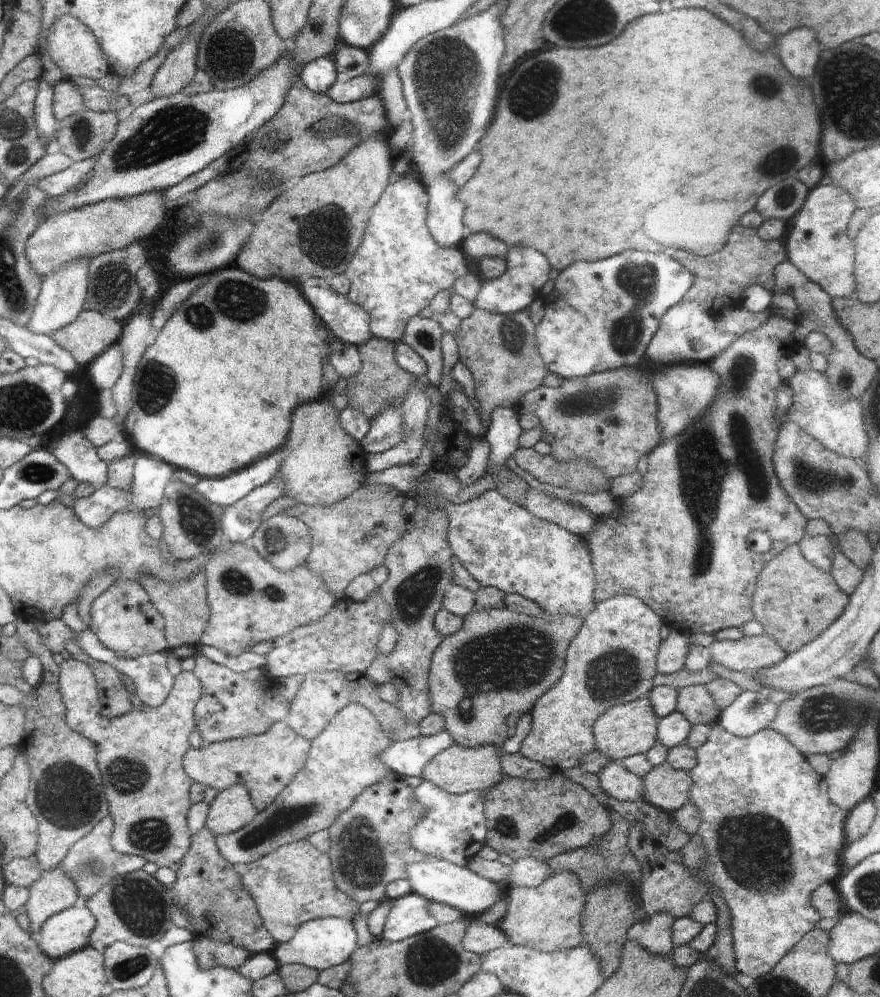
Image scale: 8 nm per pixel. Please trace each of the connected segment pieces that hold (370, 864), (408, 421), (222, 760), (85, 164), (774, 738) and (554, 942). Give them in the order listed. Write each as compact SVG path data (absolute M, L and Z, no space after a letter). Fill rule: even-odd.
M396 772L366 787L354 802L342 811L329 828L331 846L327 855L331 860L335 885L360 904L366 901L381 902L390 882L407 878L406 867L412 863L427 861L432 856L420 852L411 845L412 829L426 816L427 806L415 799L414 789Z
M426 375L422 378L417 378L416 382L409 388L405 397L401 400L403 410L403 439L394 447L381 453L367 453L365 456L365 468L368 473L377 473L386 470L387 468L395 467L396 465L407 465L408 463L416 462L420 456L425 441L423 433L426 426L426 417L432 401L430 399L430 390L436 390L436 385L432 381L428 381Z
M282 719L271 724L268 730L256 736L230 739L207 745L202 744L200 747L191 746L184 755L183 767L194 783L203 784L206 788L216 787L221 791L241 782L248 789L255 809L261 811L277 797L277 794L287 784L290 784L294 775L305 765L310 749L311 741L296 734L288 726L287 719Z
M96 155L86 160L73 162L68 168L39 180L37 185L41 191L56 199L71 194L83 184L98 159L99 156Z
M714 724L709 730L708 740L695 751L697 752L697 764L690 770L693 782L691 783L691 798L689 800L690 803L694 803L699 808L699 811L702 811L703 821L702 824L699 824L696 835L701 836L706 849L705 854L699 856L700 860L705 860L705 866L696 871L691 867L686 868L689 870L691 878L694 878L699 884L699 888L704 888L707 898L711 900L710 887L724 897L730 910L729 915L732 916L731 935L735 950L735 970L738 970L738 974L742 972L746 976L752 976L752 980L754 980L764 976L766 972L770 972L778 964L778 960L782 960L782 956L794 948L794 945L798 944L798 941L808 931L814 930L816 924L820 922L821 912L816 910L816 907L811 903L811 896L822 883L834 883L838 876L843 873L840 854L847 844L844 840L844 828L845 818L849 813L842 810L837 804L831 803L826 779L823 776L818 776L810 768L810 764L806 762L803 754L794 745L791 745L786 737L774 729L764 729L751 737L739 737L730 734L724 727Z
M562 871L550 875L542 884L536 887L527 887L515 885L510 888L508 894L508 907L506 918L498 924L498 928L502 928L502 932L506 934L506 938L512 944L526 944L526 938L530 940L532 932L534 932L534 924L542 922L542 938L534 938L538 940L538 950L566 950L566 948L579 947L584 944L584 933L581 925L581 914L585 907L586 891L582 888L581 880L576 874L570 871Z

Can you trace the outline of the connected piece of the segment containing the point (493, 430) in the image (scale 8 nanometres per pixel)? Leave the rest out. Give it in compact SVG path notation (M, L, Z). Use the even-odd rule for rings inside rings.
M496 407L489 416L490 427L487 440L490 442L487 476L492 474L495 466L505 465L506 458L517 449L517 442L523 433L519 425L520 412L512 407Z

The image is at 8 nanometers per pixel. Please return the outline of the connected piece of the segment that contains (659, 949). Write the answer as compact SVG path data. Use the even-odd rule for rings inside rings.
M667 912L654 913L647 919L637 920L628 930L628 940L638 941L655 955L671 954L672 931L675 918Z

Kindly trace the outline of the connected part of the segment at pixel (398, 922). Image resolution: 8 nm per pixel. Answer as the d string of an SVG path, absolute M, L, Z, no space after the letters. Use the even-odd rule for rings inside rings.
M414 892L394 899L382 931L382 938L392 942L432 930L439 922L430 914L429 901Z

